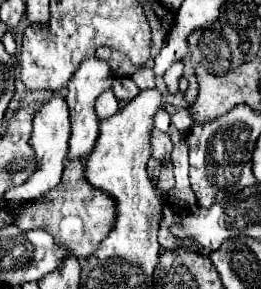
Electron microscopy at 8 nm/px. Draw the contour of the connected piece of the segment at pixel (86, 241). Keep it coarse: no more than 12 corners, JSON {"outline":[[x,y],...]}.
{"outline":[[80,161],[16,217],[86,259],[116,223],[116,199]]}

